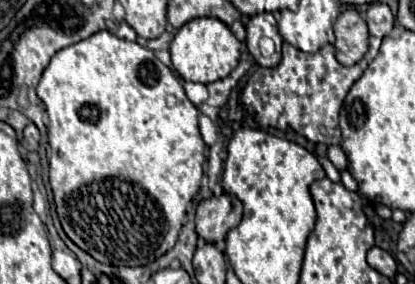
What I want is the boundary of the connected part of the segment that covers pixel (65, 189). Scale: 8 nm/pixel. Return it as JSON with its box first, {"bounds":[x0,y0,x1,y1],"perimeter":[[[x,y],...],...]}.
{"bounds":[37,30,205,266],"perimeter":[[[101,30],[93,36],[89,36],[87,40],[81,40],[73,46],[59,50],[51,58],[51,62],[45,68],[41,82],[37,86],[37,96],[43,100],[47,114],[49,114],[49,130],[47,130],[49,146],[51,146],[49,184],[53,190],[59,222],[61,222],[65,234],[71,238],[71,242],[75,242],[81,250],[85,250],[89,256],[93,256],[101,264],[115,264],[115,266],[145,266],[145,264],[155,262],[165,252],[169,252],[175,246],[179,230],[185,222],[187,204],[199,192],[199,184],[203,178],[203,160],[205,160],[205,154],[203,154],[205,144],[201,140],[199,124],[197,124],[199,110],[189,102],[181,82],[171,74],[171,70],[165,64],[161,64],[153,56],[151,50],[139,46],[137,42],[127,42],[107,30]]]}

